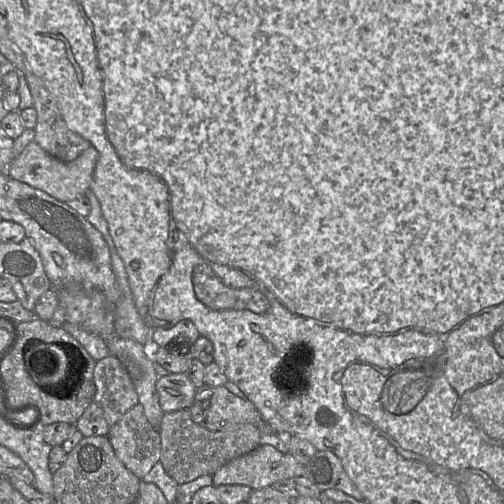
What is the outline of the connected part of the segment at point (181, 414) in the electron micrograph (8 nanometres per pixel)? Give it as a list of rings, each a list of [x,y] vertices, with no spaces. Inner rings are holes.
[[[188,409],[164,413],[158,430],[161,438],[160,462],[165,472],[179,485],[203,475],[212,476],[231,460],[256,449],[262,435],[258,427],[249,423],[227,426],[218,431],[209,430],[194,422]]]

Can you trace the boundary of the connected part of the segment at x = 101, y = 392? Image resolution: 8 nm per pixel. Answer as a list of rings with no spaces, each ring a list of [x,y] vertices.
[[[110,355],[96,362],[93,371],[95,395],[75,427],[83,437],[108,436],[109,431],[122,416],[138,404],[138,395],[127,369],[114,355]]]

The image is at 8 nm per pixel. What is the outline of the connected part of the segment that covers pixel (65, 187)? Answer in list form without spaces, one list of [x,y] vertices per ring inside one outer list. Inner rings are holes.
[[[32,141],[20,155],[14,158],[10,166],[9,176],[34,188],[43,190],[59,201],[69,202],[78,197],[84,197],[87,191],[91,191],[90,188],[98,158],[97,149],[91,145],[75,160],[63,162],[49,155],[35,141]]]

